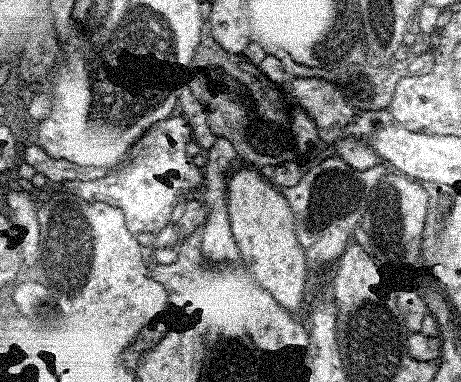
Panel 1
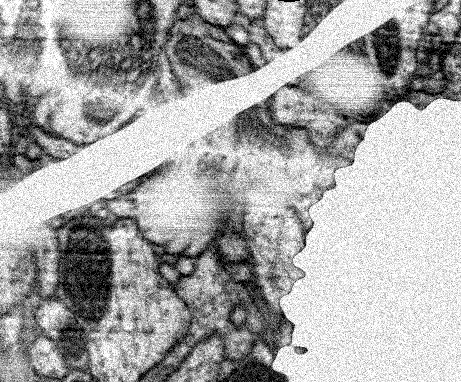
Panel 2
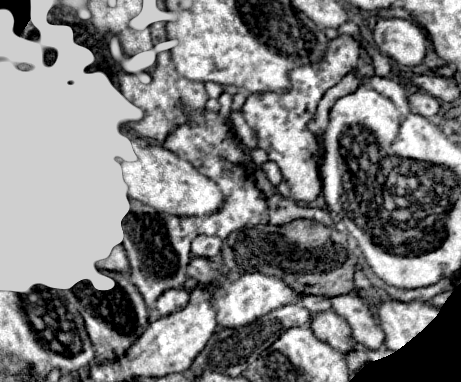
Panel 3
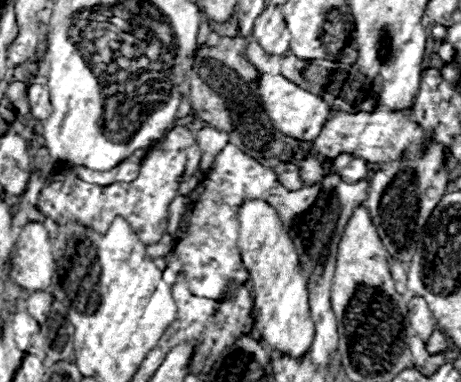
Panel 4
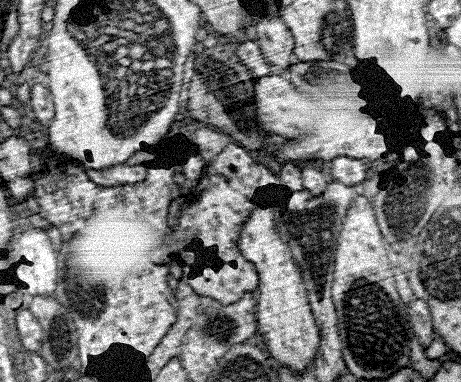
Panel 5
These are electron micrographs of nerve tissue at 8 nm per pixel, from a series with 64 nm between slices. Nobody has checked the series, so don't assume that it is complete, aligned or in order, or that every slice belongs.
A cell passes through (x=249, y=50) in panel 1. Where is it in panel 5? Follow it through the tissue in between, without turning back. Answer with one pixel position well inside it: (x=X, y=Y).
(x=250, y=53)

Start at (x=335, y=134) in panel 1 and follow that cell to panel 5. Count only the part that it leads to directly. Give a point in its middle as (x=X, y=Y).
(x=281, y=110)

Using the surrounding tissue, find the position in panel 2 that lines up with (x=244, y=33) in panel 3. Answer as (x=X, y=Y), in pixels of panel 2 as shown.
(x=118, y=298)

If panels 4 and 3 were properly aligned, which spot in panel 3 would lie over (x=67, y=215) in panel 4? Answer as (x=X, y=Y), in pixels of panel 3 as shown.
(x=319, y=51)

